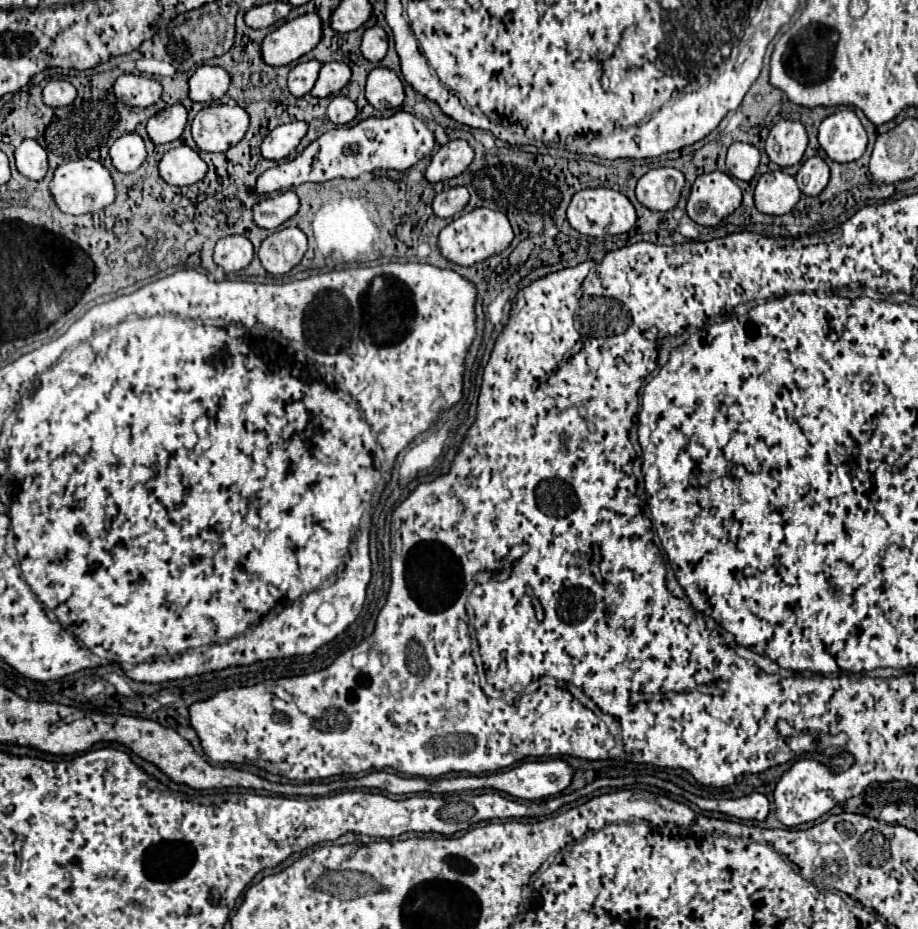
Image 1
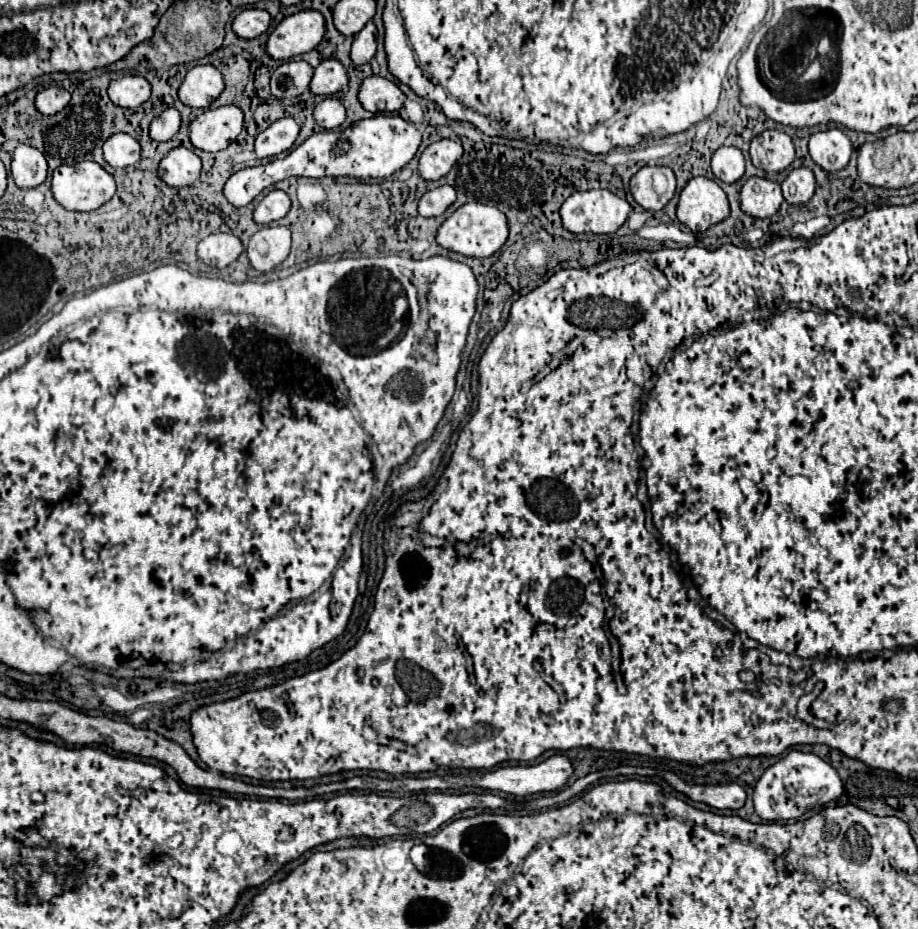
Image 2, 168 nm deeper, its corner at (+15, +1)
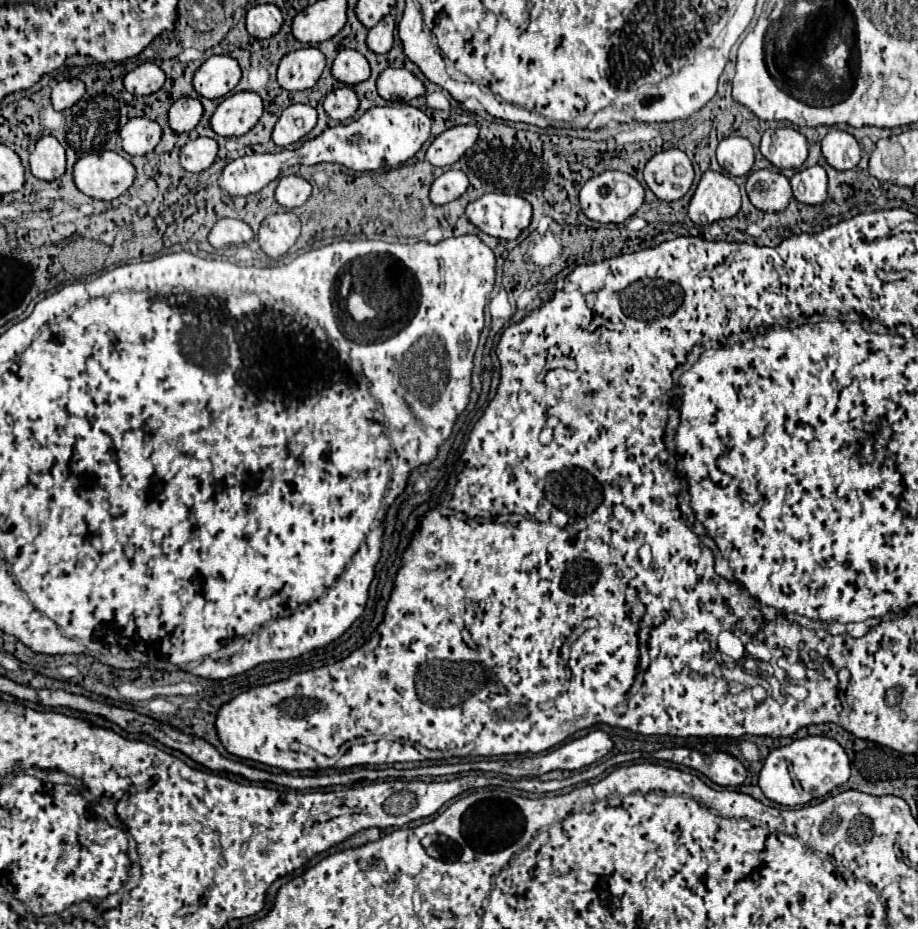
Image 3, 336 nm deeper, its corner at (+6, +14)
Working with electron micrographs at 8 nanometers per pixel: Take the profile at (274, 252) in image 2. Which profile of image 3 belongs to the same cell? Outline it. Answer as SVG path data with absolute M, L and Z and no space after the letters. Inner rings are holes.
M281 211L263 219L259 227L259 245L261 249L273 257L283 257L297 241L301 229L301 221L291 211Z

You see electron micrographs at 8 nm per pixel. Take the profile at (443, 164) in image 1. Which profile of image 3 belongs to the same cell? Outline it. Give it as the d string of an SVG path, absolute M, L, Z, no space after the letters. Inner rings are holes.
M473 123L447 129L427 149L429 163L433 163L437 167L453 165L467 149L471 149L475 145L477 135L479 135L479 127Z

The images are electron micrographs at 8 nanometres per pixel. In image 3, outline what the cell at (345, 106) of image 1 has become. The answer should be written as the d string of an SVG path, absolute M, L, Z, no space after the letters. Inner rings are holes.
M339 87L327 95L323 107L331 119L345 121L345 119L353 117L353 113L357 111L359 99L351 87Z

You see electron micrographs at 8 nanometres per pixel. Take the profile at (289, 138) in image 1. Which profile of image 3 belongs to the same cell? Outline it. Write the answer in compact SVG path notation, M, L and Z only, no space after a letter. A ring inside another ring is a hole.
M289 105L273 129L273 141L275 145L289 147L305 137L315 125L317 111L311 105Z

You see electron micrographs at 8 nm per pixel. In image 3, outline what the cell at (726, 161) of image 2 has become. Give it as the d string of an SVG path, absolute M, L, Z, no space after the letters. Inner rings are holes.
M727 137L717 147L717 161L733 177L747 175L753 167L753 145L745 137Z

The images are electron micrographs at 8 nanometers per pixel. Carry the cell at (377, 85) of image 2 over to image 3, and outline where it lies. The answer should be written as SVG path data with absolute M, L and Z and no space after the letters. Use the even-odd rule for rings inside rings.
M387 67L377 79L379 95L387 101L403 101L409 103L415 97L425 95L425 85L407 69Z

